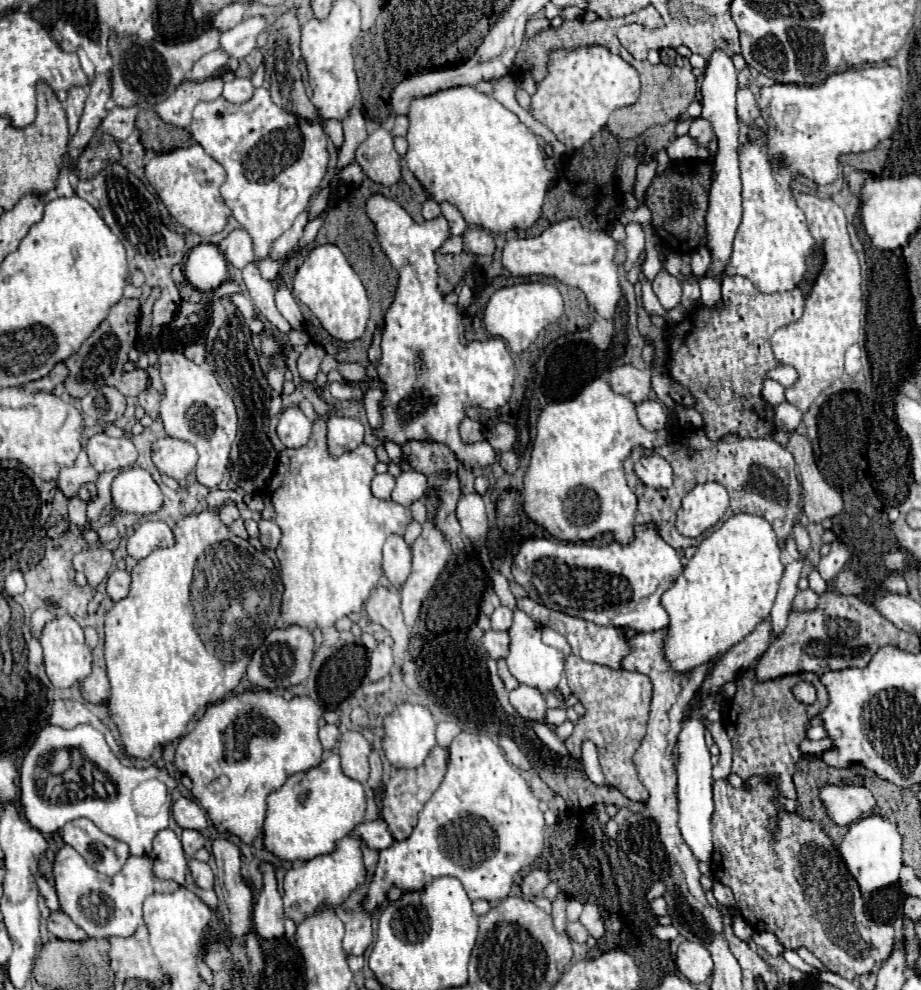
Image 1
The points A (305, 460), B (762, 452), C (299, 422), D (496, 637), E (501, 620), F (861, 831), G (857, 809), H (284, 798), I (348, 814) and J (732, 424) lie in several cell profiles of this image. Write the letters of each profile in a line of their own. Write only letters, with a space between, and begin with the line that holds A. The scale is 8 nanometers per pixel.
A
B
C
D
E
F
G
H I
J

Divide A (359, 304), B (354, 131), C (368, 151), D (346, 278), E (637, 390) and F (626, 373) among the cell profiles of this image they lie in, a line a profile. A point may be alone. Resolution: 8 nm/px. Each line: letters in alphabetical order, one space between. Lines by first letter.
A D
B
C
E F

